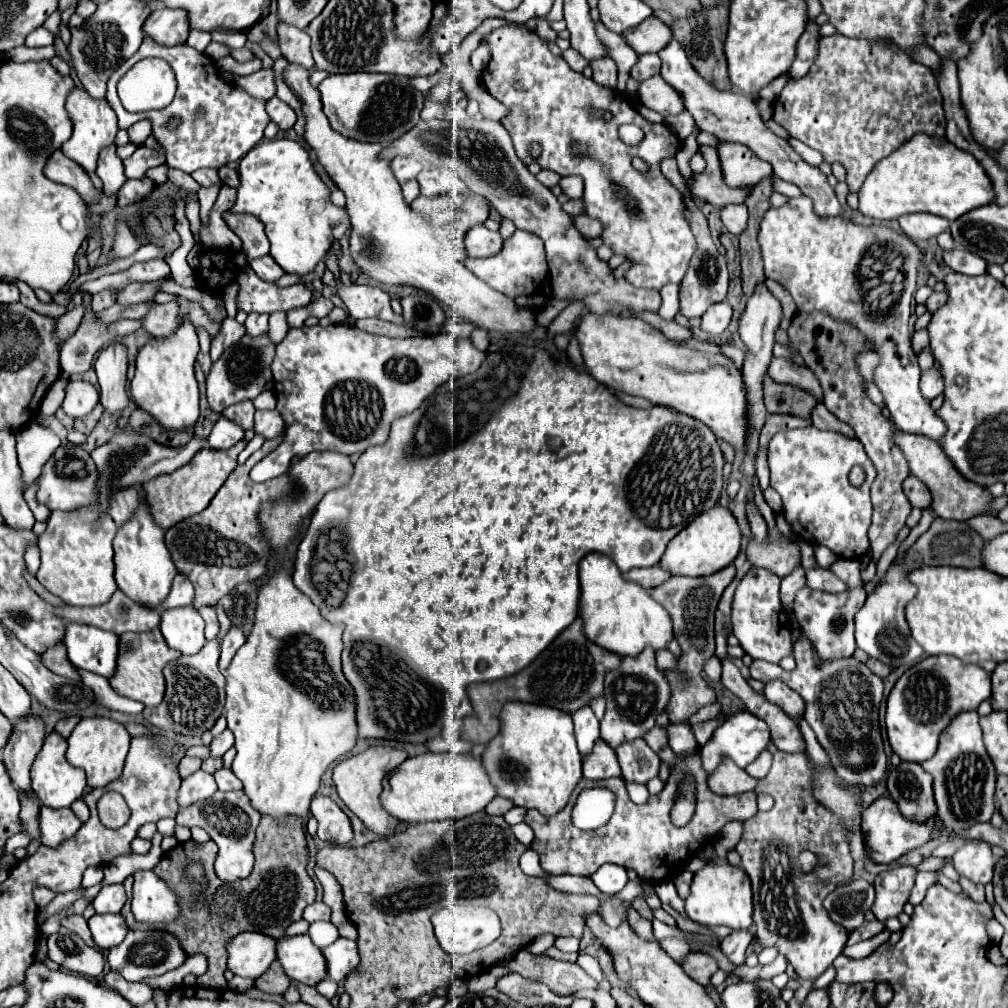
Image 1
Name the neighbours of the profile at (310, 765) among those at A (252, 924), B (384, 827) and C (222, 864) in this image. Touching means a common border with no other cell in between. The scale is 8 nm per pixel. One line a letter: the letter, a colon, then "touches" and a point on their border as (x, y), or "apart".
A: touches (285, 820)
B: touches (341, 758)
C: touches (251, 802)

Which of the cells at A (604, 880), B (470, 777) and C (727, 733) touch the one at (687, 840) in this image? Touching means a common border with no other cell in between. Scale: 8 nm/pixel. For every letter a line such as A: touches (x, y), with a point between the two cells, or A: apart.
A: touches (606, 863)
B: apart
C: touches (702, 762)

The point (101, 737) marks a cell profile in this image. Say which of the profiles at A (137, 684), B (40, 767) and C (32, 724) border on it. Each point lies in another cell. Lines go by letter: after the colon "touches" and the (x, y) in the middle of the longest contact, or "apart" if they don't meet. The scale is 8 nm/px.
A: apart
B: touches (74, 765)
C: apart

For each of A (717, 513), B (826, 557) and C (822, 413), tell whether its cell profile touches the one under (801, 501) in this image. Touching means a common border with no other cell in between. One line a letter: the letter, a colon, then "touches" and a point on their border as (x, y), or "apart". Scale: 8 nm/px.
A: apart
B: touches (828, 548)
C: touches (833, 431)

